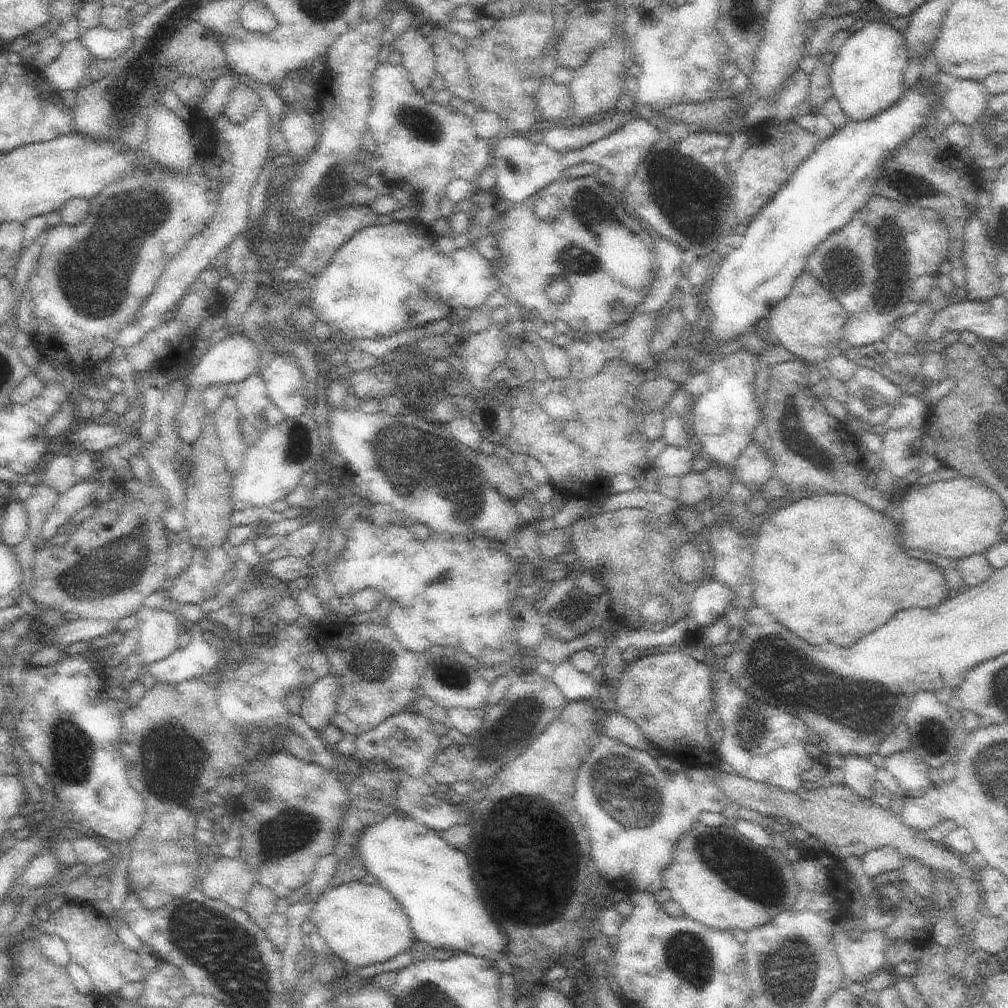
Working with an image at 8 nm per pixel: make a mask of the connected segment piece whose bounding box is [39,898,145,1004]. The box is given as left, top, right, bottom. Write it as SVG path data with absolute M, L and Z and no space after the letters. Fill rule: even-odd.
M65 898L63 906L57 912L53 912L45 922L39 924L39 930L45 934L55 934L67 944L71 962L77 962L79 966L85 968L85 972L89 972L89 978L95 986L95 994L105 1004L107 1004L107 996L119 996L119 992L129 982L145 980L145 970L139 964L137 952L129 950L119 940L113 924L107 922L107 918L101 912L97 912L89 902Z

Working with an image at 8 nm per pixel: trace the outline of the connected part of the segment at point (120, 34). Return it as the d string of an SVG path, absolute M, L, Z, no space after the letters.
M133 24L117 32L97 26L85 32L85 36L81 36L79 40L83 42L85 50L93 54L95 60L115 60L115 58L121 58L133 46L133 36L135 36Z

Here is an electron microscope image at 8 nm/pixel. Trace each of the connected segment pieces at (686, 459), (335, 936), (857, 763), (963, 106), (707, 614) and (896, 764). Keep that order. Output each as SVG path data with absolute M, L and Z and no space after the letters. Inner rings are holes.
M669 446L659 454L659 458L653 462L653 466L661 478L679 478L681 480L685 474L689 474L693 470L695 456L697 456L697 452L691 452L689 448Z
M341 884L325 890L313 906L311 922L315 924L317 934L321 934L327 946L331 946L335 958L347 966L369 966L399 956L405 950L415 950L417 936L411 928L411 920L401 902L397 902L381 884Z
M847 754L847 756L843 756L841 772L843 772L845 784L851 786L857 794L861 794L865 798L875 794L871 788L873 788L873 784L877 784L877 768L869 762L869 758Z
M955 80L951 86L947 86L941 106L951 112L955 122L973 128L973 124L983 116L989 100L991 96L981 82Z
M709 580L707 584L699 586L691 600L691 624L707 628L717 618L723 616L723 610L731 606L731 600L737 596L735 590L727 588L717 580Z
M911 748L907 752L897 752L893 756L887 756L885 768L897 780L897 784L905 790L907 798L923 796L925 790L933 784L929 782L929 774L927 774L929 766Z

